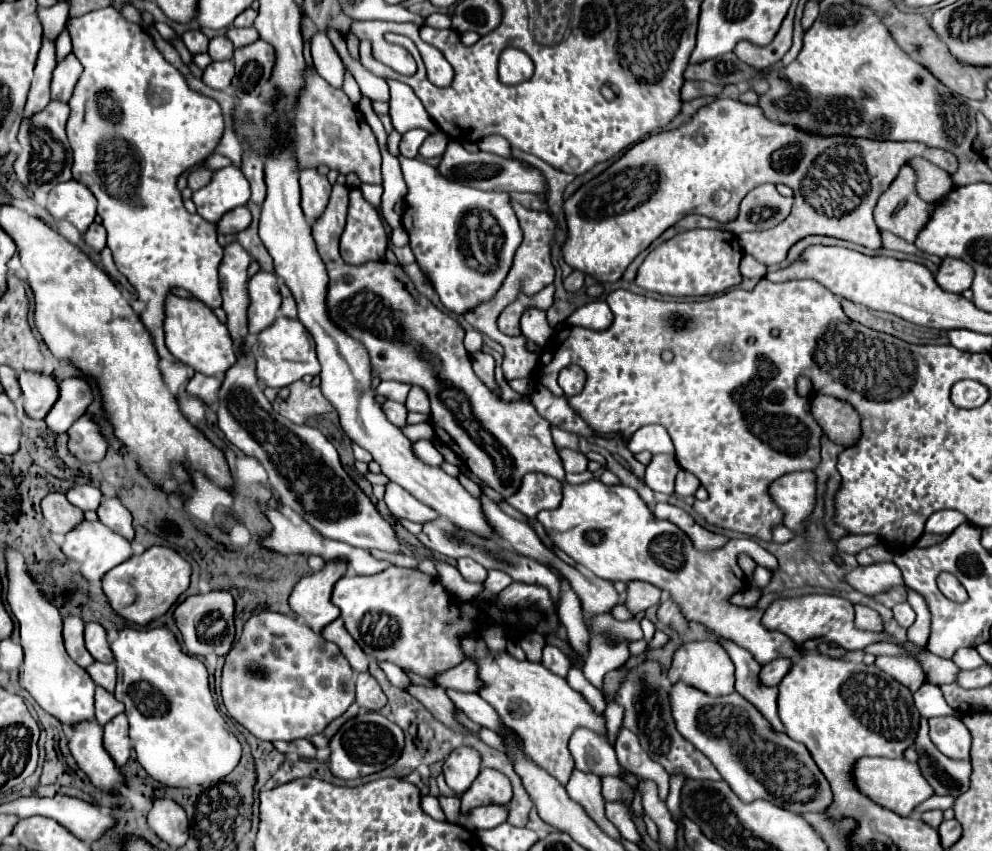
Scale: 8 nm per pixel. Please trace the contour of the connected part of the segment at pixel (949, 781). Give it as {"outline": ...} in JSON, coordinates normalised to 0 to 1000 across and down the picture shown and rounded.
{"outline":[[[932,844],[928,846],[922,879],[926,886],[924,898],[932,907],[932,914],[941,924],[943,933],[967,935],[977,928],[979,895],[961,895],[959,891],[953,891],[936,870],[936,855]]]}

